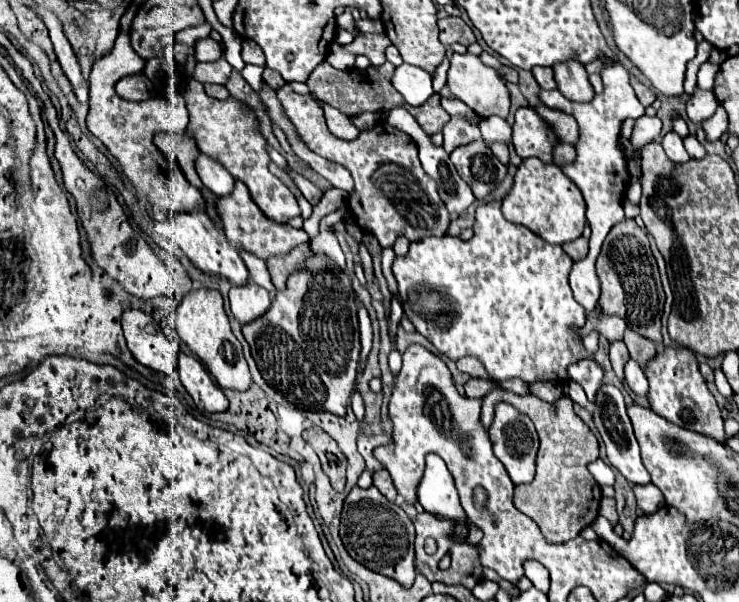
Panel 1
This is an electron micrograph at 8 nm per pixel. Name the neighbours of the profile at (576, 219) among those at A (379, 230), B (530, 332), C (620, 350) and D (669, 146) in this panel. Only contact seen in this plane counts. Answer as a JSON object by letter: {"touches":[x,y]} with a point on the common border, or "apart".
{"A":"apart","B":{"touches":[532,231]},"C":"apart","D":"apart"}

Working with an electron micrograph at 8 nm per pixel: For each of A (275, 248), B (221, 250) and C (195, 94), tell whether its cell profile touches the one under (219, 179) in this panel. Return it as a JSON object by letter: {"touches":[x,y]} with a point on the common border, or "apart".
{"A":{"touches":[231,191]},"B":"apart","C":{"touches":[220,164]}}

